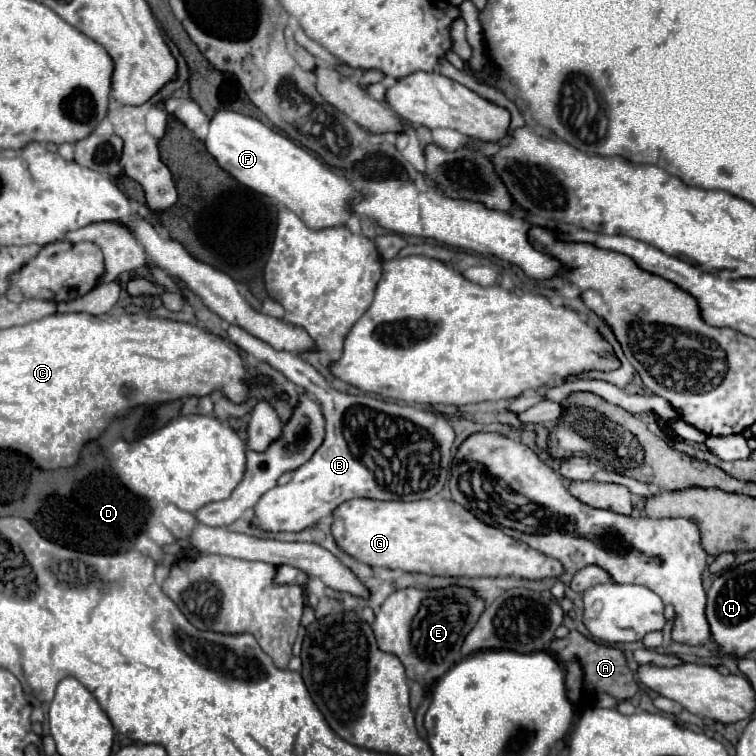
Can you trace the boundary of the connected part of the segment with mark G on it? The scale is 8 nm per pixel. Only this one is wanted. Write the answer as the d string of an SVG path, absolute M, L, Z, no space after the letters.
M354 498L334 510L332 532L336 544L352 558L390 570L420 572L428 576L464 576L464 578L526 578L544 580L560 578L564 566L554 558L544 558L538 550L506 536L480 522L458 502L432 498L418 502L380 502Z

